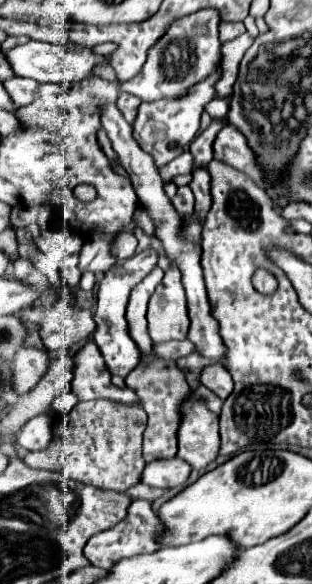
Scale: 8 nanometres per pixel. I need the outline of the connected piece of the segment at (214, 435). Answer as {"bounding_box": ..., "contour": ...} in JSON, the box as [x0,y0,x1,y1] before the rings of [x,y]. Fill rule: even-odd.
{"bounding_box":[178,391,220,469],"contour":[[[190,391],[188,399],[182,401],[182,427],[178,427],[178,457],[186,457],[186,461],[194,469],[204,469],[210,461],[216,459],[220,447],[218,435],[218,413],[210,411],[202,399],[194,399],[196,391]]]}

